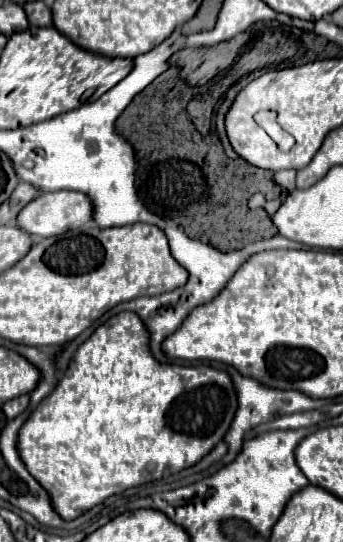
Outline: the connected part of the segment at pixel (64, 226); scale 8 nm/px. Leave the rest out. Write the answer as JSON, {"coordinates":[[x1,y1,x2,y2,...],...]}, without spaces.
{"coordinates":[[47,192,37,196,17,216,19,228,31,236,57,236,93,220,93,202,83,192]]}

